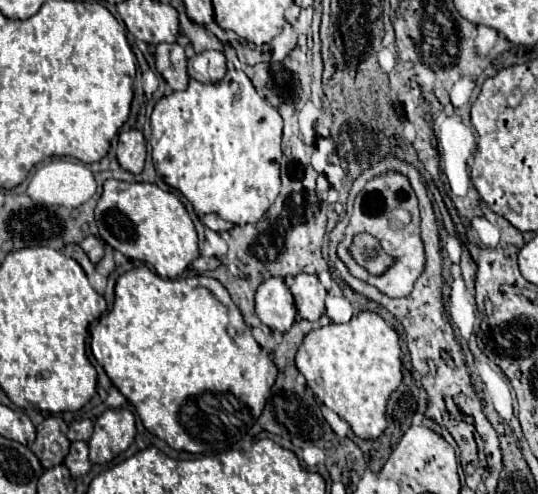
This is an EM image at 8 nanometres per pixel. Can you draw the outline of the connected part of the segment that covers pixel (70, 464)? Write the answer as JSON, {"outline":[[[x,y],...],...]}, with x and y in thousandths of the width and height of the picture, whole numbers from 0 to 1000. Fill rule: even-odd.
{"outline":[[[136,895],[136,899],[132,899],[132,911],[128,911],[125,927],[121,927],[121,943],[128,947],[128,955],[132,955],[139,968],[165,955],[169,935],[165,935],[162,895]]]}

